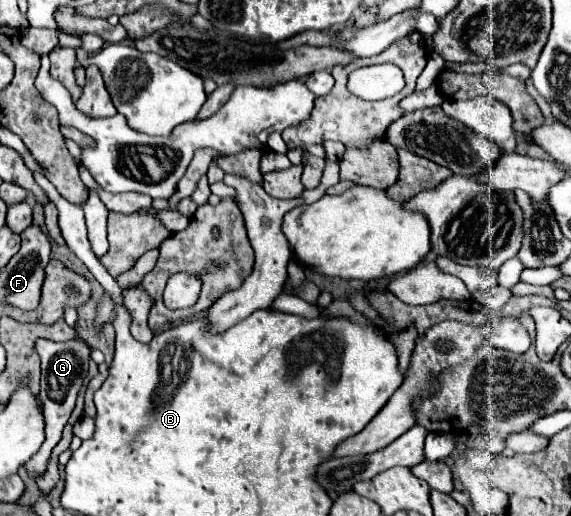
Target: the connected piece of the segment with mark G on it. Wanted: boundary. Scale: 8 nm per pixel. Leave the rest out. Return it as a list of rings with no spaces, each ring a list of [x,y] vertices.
[[[42,338],[40,342],[36,342],[36,350],[40,354],[42,360],[42,388],[40,388],[40,400],[44,404],[44,420],[46,420],[46,440],[42,444],[42,448],[26,462],[26,470],[32,478],[36,478],[38,474],[42,474],[46,470],[48,458],[52,448],[58,444],[60,436],[62,436],[62,428],[68,422],[74,404],[76,404],[76,396],[78,390],[84,384],[84,378],[88,374],[88,344],[86,342],[62,342],[56,346],[42,346]]]

